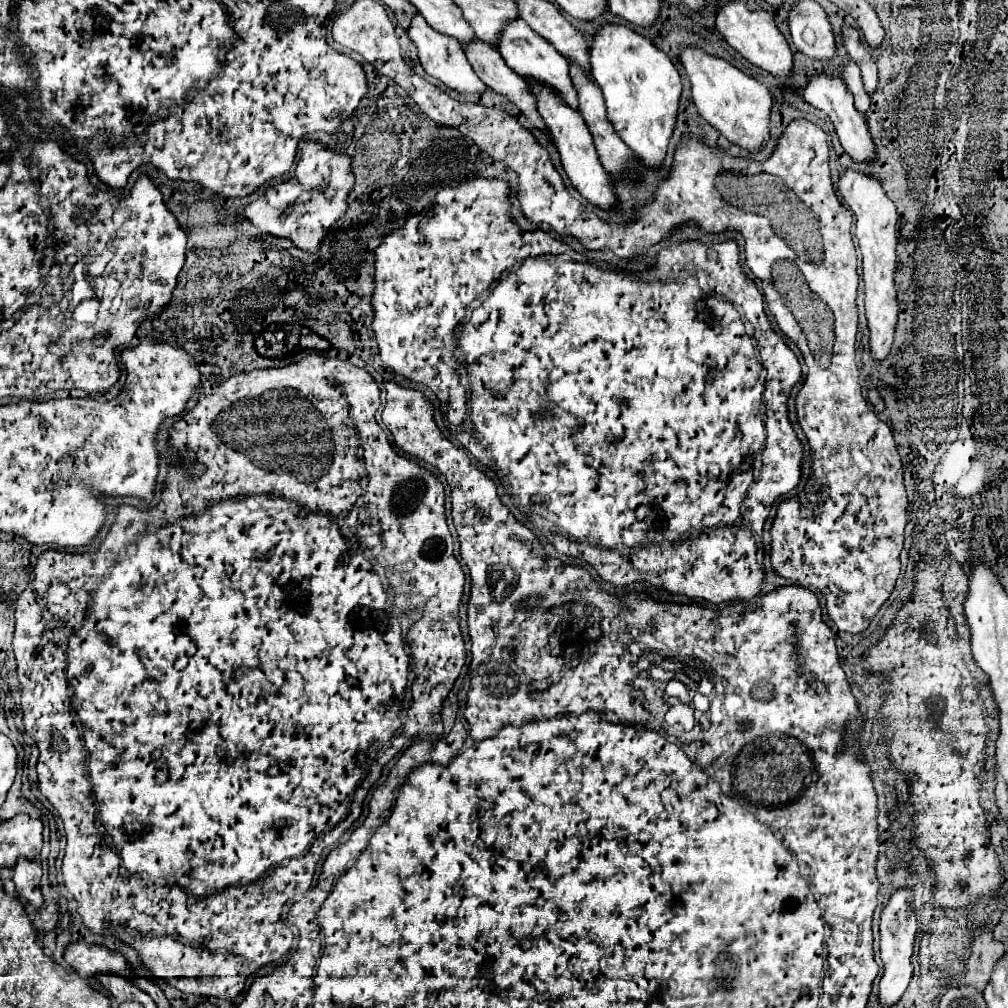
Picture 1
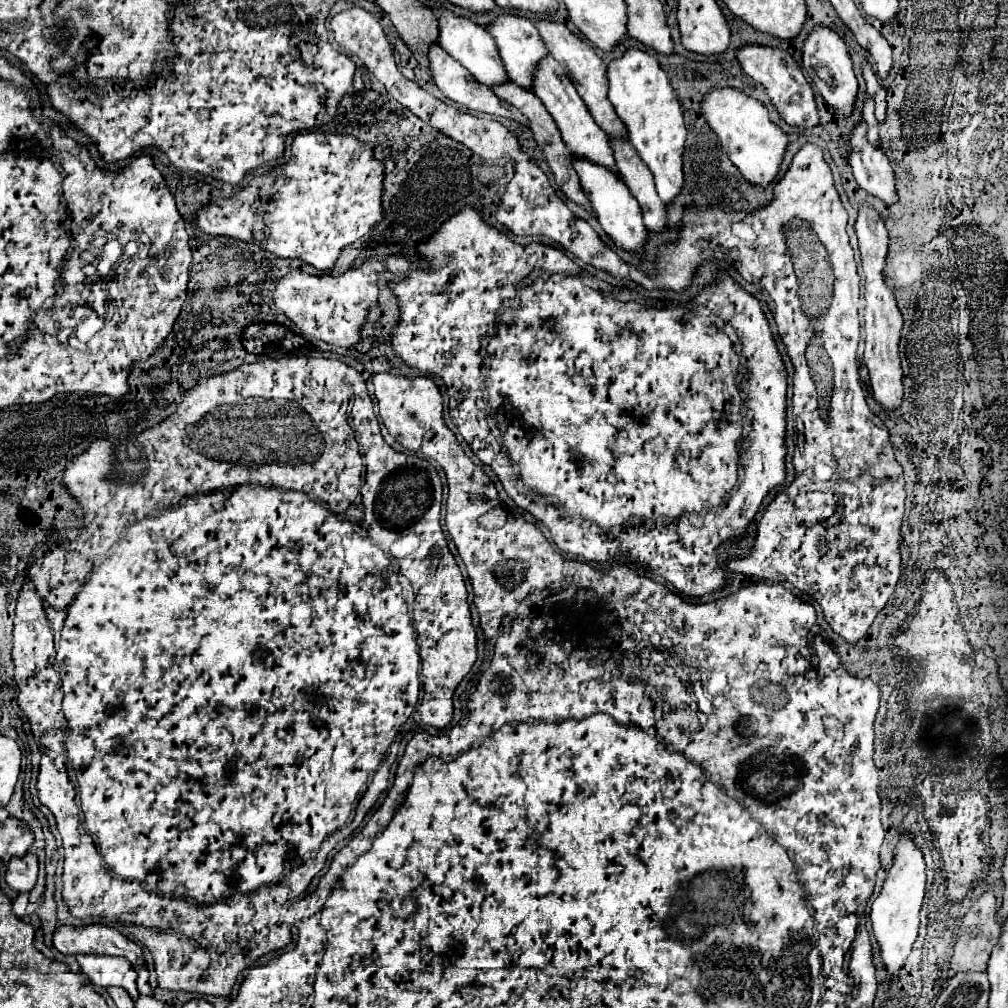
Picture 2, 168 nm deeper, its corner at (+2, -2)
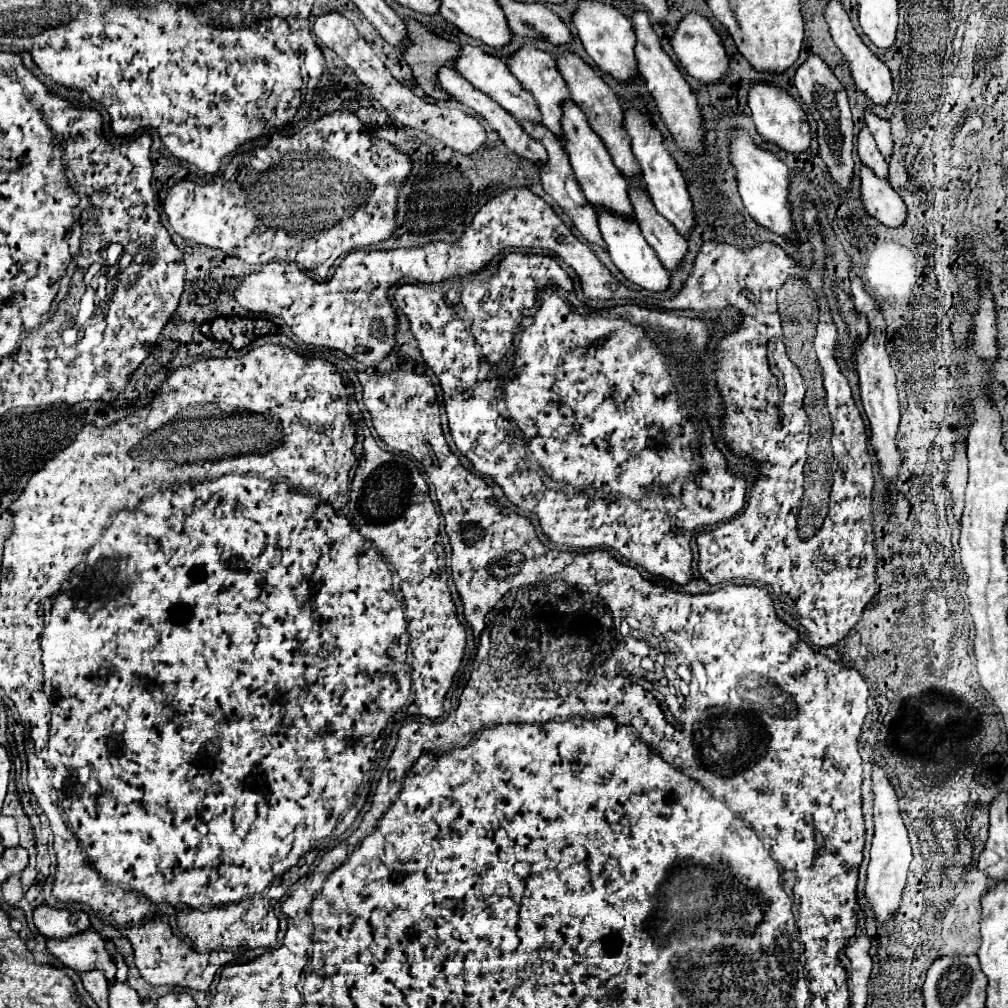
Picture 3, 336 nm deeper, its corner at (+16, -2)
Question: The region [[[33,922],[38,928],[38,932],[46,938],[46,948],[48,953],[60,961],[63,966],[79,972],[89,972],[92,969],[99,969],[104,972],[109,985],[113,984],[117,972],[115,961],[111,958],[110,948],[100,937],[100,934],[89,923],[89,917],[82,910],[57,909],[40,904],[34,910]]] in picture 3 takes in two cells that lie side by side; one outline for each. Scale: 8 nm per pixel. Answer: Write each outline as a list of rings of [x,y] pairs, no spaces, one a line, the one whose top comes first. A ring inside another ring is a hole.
[[[40,904],[34,910],[33,922],[38,928],[38,932],[44,938],[61,939],[61,937],[73,936],[74,933],[83,932],[83,929],[89,928],[89,917],[82,910],[57,909]]]
[[[90,925],[83,932],[61,939],[46,939],[48,953],[63,966],[79,972],[99,969],[104,972],[109,985],[113,984],[117,972],[115,961],[111,958],[110,948],[100,934]]]

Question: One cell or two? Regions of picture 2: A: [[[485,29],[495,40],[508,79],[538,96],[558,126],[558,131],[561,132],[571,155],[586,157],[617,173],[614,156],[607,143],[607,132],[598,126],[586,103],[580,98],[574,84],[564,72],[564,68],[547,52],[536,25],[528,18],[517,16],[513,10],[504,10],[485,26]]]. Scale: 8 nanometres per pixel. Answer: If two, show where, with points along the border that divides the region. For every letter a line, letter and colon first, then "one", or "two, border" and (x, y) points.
A: two, border (548, 55), (544, 55), (533, 67), (530, 80), (531, 90)

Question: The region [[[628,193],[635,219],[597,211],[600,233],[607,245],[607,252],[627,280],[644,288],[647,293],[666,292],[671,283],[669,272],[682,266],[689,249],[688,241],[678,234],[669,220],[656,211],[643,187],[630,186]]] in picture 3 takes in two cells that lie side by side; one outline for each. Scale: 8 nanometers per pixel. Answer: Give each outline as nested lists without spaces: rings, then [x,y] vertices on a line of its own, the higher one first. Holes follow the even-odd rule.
[[[630,186],[628,193],[642,236],[656,251],[664,268],[669,272],[680,268],[689,249],[687,239],[678,234],[671,222],[656,211],[643,187]]]
[[[597,211],[597,217],[607,252],[619,272],[630,282],[644,288],[647,293],[666,292],[671,283],[669,270],[664,268],[656,251],[646,242],[635,219],[625,219],[625,216],[605,211]]]

